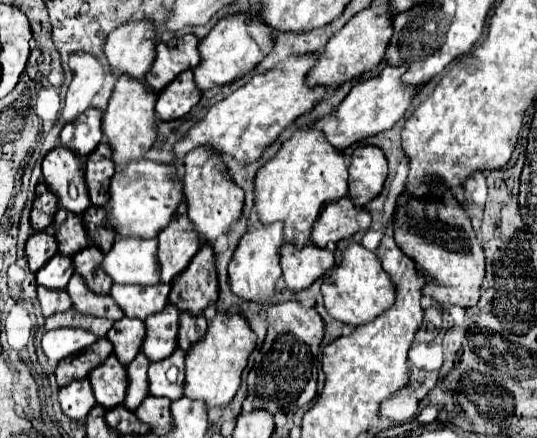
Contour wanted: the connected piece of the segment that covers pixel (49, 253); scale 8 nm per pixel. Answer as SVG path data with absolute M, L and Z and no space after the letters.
M49 230L35 232L25 244L25 254L29 260L29 270L35 274L47 260L51 260L57 254L57 242L53 234Z

